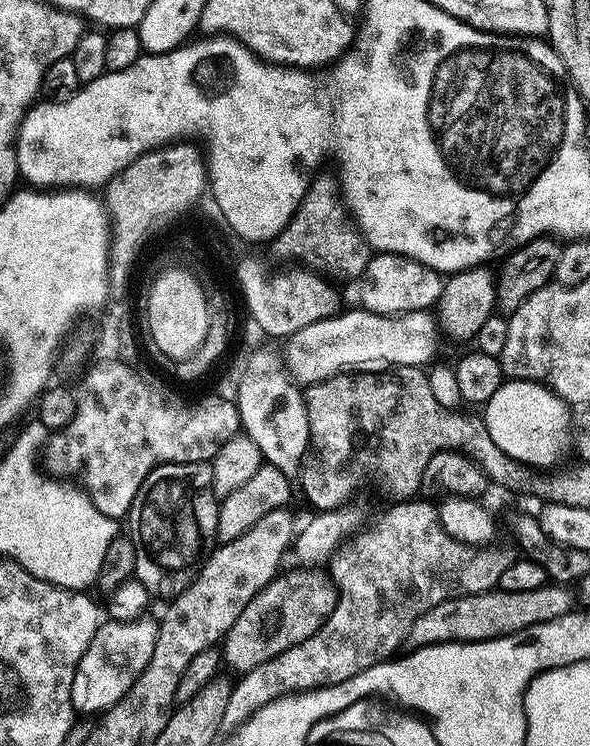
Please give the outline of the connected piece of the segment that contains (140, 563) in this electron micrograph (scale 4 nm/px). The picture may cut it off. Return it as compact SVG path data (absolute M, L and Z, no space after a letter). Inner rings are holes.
M211 463L159 464L146 474L138 494L134 494L126 523L136 551L135 579L141 580L153 597L182 594L194 569L217 543L219 509L212 491Z

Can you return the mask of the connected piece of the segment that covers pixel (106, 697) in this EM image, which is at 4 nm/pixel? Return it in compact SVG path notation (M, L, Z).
M148 614L135 620L105 619L90 638L88 649L76 667L72 687L72 707L77 713L103 714L123 698L134 686L138 674L146 670L150 654L154 654L154 642L158 638L159 623Z

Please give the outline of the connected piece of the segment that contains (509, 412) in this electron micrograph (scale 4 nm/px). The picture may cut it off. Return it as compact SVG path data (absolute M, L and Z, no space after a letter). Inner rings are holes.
M509 379L494 392L482 410L482 419L503 453L531 467L548 468L560 454L568 434L564 432L570 424L570 408L560 396L556 396L543 384L530 380Z

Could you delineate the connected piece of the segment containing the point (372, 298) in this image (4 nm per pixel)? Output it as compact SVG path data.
M376 252L358 278L359 284L359 303L364 311L377 312L383 316L401 316L404 312L423 312L431 309L444 289L441 273L397 252Z

